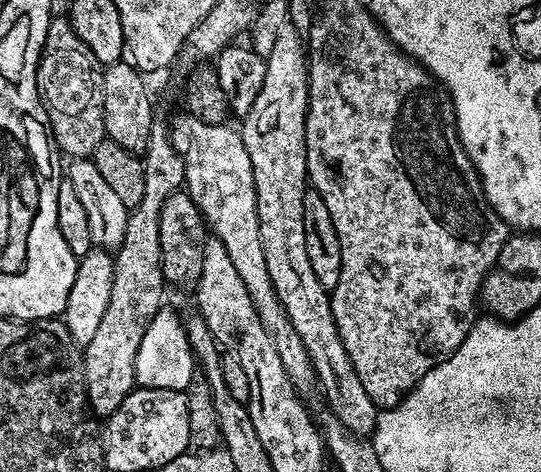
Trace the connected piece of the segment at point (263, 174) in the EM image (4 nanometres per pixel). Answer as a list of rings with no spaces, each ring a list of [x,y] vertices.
[[[288,21],[280,29],[272,53],[265,56],[266,72],[264,73],[264,89],[260,89],[252,109],[241,120],[240,132],[244,147],[248,151],[252,163],[252,174],[255,178],[256,214],[260,223],[260,241],[263,242],[264,258],[267,261],[268,275],[271,277],[275,292],[286,310],[287,317],[295,326],[300,341],[311,359],[314,372],[318,374],[318,385],[321,394],[326,394],[325,403],[328,409],[355,435],[373,436],[374,426],[378,423],[379,407],[368,397],[360,376],[356,374],[356,365],[352,365],[352,357],[348,357],[348,349],[344,349],[344,341],[340,341],[340,333],[336,329],[336,321],[330,304],[331,292],[320,285],[316,273],[312,269],[312,261],[308,261],[308,245],[304,241],[304,197],[308,190],[306,174],[306,110],[310,107],[310,69],[308,66],[308,47],[304,42],[303,32],[297,31]]]

